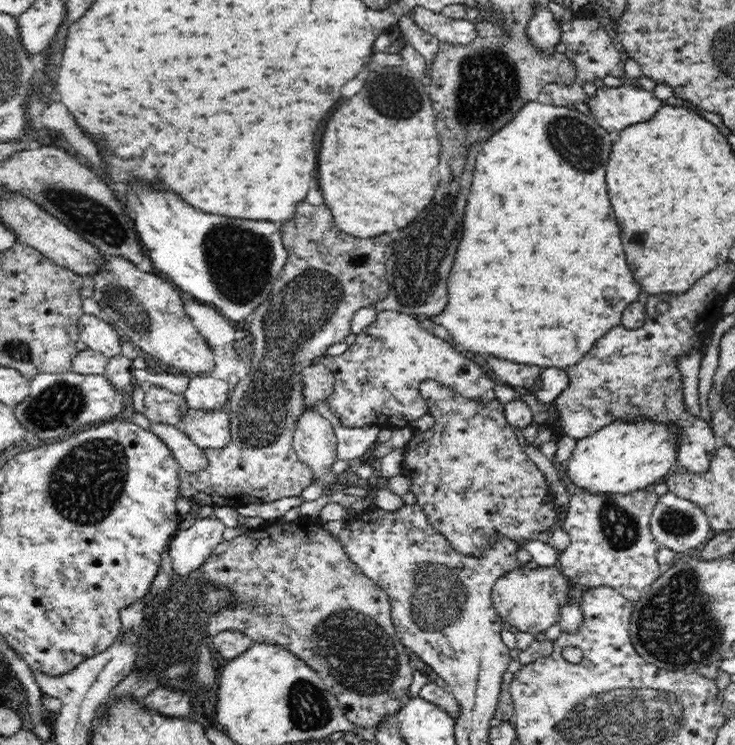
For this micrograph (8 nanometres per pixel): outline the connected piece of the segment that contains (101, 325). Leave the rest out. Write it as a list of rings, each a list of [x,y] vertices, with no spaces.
[[[82,313],[78,319],[79,340],[92,349],[104,354],[109,359],[121,354],[120,344],[123,336],[118,336],[110,327],[110,322],[92,314]]]

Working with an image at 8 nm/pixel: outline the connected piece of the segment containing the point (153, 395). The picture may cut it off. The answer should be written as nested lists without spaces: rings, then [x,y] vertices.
[[[146,386],[145,415],[152,423],[177,425],[181,422],[180,401],[182,393],[174,394],[160,386]]]

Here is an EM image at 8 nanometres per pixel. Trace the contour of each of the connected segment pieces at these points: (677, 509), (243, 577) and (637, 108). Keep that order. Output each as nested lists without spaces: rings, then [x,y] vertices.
[[[670,491],[659,497],[651,517],[650,529],[653,538],[656,538],[661,547],[675,552],[697,549],[703,542],[706,544],[708,538],[712,536],[712,529],[704,511],[700,511],[698,506],[684,498],[679,498]]]
[[[299,516],[294,521],[283,521],[280,518],[265,520],[258,528],[250,528],[246,534],[238,536],[230,540],[230,542],[223,541],[216,549],[212,550],[211,556],[208,557],[206,563],[195,574],[192,574],[192,578],[196,578],[197,583],[203,580],[204,583],[217,584],[217,587],[221,584],[226,584],[238,596],[238,602],[240,603],[238,608],[226,608],[208,618],[208,639],[217,636],[223,630],[238,630],[252,641],[277,645],[281,649],[291,652],[300,660],[304,660],[314,672],[320,675],[320,678],[328,685],[328,689],[331,690],[333,696],[337,698],[345,717],[352,724],[362,726],[362,728],[376,728],[380,722],[387,720],[389,717],[393,718],[392,713],[398,710],[400,702],[409,694],[414,670],[412,669],[412,664],[410,666],[409,651],[399,640],[391,621],[391,604],[389,603],[388,595],[385,590],[382,590],[376,583],[370,581],[362,571],[357,569],[354,562],[346,554],[339,539],[325,532],[323,522],[320,519]]]
[[[620,86],[598,89],[587,105],[598,126],[609,132],[620,132],[624,127],[651,119],[661,102],[651,91]]]

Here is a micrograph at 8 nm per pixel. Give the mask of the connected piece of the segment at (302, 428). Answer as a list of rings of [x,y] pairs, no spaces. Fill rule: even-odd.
[[[308,408],[302,412],[300,420],[296,424],[293,437],[293,449],[296,456],[307,466],[313,474],[314,481],[317,480],[327,488],[338,482],[338,475],[332,472],[332,464],[336,462],[336,435],[332,424],[322,417],[315,408]]]

